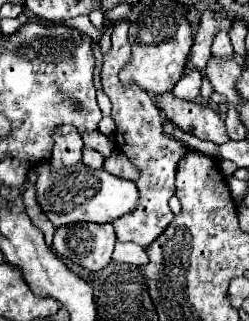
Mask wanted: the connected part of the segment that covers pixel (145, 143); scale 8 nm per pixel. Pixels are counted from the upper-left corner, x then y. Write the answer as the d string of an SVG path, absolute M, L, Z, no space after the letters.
M118 19L118 21L114 23L114 31L112 31L112 49L110 49L110 53L108 53L106 57L104 57L104 65L102 65L102 87L104 87L104 93L106 93L106 95L110 97L110 101L112 101L112 119L114 119L114 123L116 123L116 133L114 133L114 137L116 137L116 147L118 147L118 149L120 149L120 151L122 151L122 153L124 153L124 155L126 155L126 157L128 157L128 159L130 159L130 161L134 163L134 165L138 165L138 169L140 169L140 177L136 179L136 185L138 185L138 189L140 189L140 205L138 205L138 207L136 207L136 209L134 209L132 213L128 213L128 217L120 217L120 219L116 219L116 221L114 221L114 229L116 229L116 237L118 237L118 241L132 241L132 243L136 243L136 245L140 245L140 247L146 247L146 245L150 245L150 243L152 243L152 241L154 241L154 239L156 239L156 237L158 237L158 235L160 235L160 233L162 233L162 231L164 231L164 229L166 229L166 227L168 227L168 225L172 223L172 219L174 219L174 213L172 213L172 211L170 211L170 207L168 207L168 199L170 199L170 197L174 195L174 175L176 175L176 167L178 167L178 161L180 161L180 159L182 159L182 157L184 157L189 150L195 150L195 149L192 149L192 147L186 147L186 145L182 145L180 141L176 141L176 139L172 139L172 137L168 137L168 135L164 135L164 133L162 133L162 117L160 117L160 109L158 109L158 107L154 105L154 101L152 101L152 97L150 97L148 93L144 93L144 91L142 91L142 89L138 89L136 85L128 85L128 87L126 87L126 85L122 85L122 83L120 83L120 79L118 79L118 71L120 71L120 69L122 69L122 67L124 67L124 65L128 63L128 59L130 59L130 43L128 43L128 27L130 27L130 19Z

